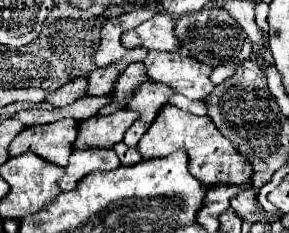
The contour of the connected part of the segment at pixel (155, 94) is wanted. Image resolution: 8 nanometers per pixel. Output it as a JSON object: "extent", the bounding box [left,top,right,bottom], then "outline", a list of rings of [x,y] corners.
{"extent":[124,82,174,146],"outline":[[[142,82],[140,86],[134,88],[134,92],[128,98],[126,108],[138,112],[140,118],[128,128],[128,132],[124,136],[124,142],[128,146],[136,146],[140,142],[142,134],[148,130],[148,126],[156,118],[160,106],[164,106],[168,102],[170,94],[174,94],[172,88],[158,84],[158,82]]]}

